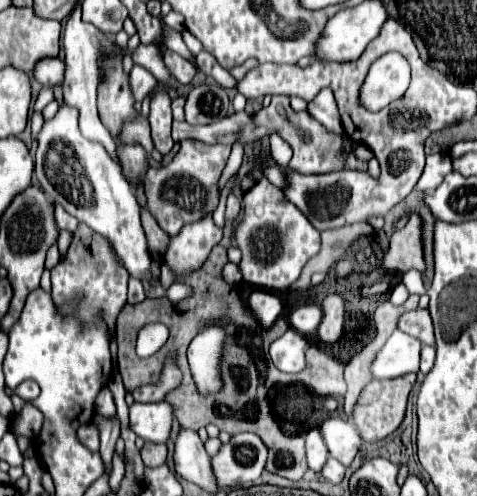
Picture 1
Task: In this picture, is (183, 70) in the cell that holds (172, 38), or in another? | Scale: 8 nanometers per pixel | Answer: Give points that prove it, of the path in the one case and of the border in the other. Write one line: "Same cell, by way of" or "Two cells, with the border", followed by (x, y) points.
Two cells, with the border (167, 49), (173, 50), (174, 52), (180, 54), (180, 56), (187, 58), (196, 67)

